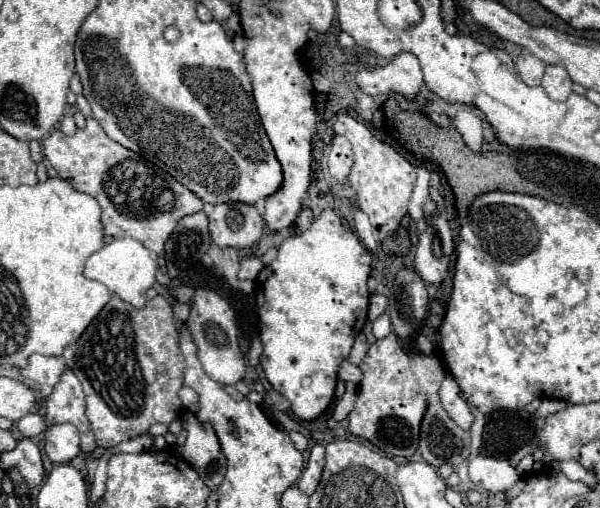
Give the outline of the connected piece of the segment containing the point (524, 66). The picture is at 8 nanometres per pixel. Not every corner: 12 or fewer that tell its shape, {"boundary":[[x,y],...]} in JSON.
{"boundary":[[522,53],[516,67],[524,83],[542,87],[546,63]]}

